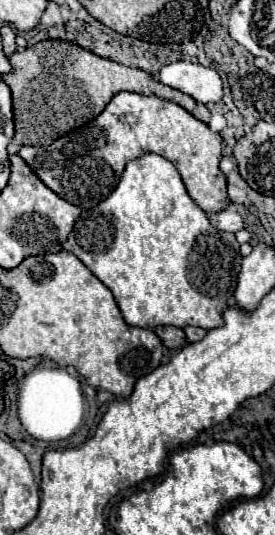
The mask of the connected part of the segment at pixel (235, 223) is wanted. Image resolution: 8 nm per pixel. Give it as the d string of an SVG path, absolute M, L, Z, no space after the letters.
M223 209L219 213L211 213L209 215L209 221L215 229L221 229L221 231L231 231L231 233L237 233L239 229L243 229L243 219L237 211L231 211L231 209Z

